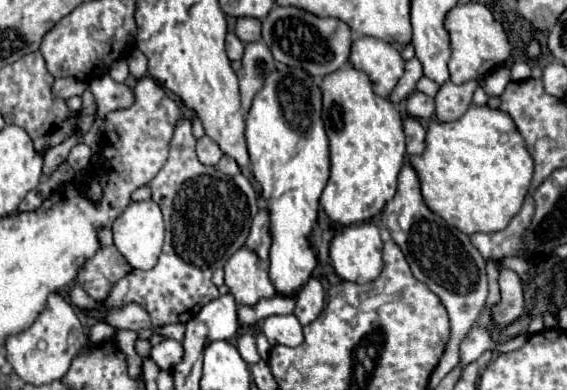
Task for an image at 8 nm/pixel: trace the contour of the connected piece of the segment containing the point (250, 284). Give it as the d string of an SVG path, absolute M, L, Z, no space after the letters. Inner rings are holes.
M247 248L237 250L225 264L225 286L235 296L237 306L253 306L261 298L273 298L269 264Z

